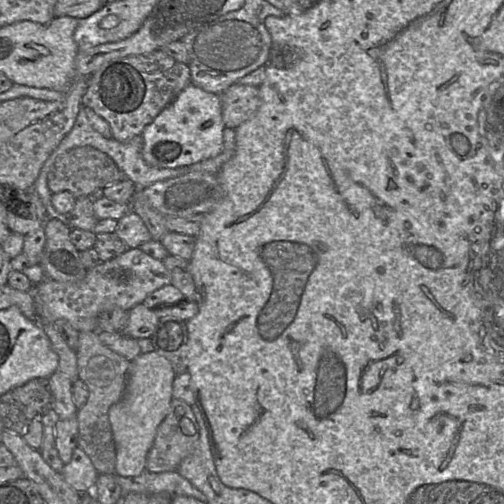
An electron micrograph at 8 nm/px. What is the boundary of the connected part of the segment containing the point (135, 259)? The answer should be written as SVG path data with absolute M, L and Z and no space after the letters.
M140 248L128 249L125 253L88 269L85 278L79 282L66 283L51 279L44 279L30 290L36 308L37 320L40 322L55 322L58 319L68 321L78 332L98 331L98 317L108 309L119 307L130 311L134 306L142 303L152 292L171 283L171 273L164 263L143 252Z

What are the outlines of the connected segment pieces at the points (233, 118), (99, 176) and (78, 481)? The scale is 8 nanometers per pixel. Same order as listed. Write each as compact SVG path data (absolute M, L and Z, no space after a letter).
M233 84L219 94L225 127L237 128L248 120L260 104L256 86Z
M90 146L76 147L59 156L48 174L48 188L52 194L68 191L77 199L81 196L89 196L95 190L104 189L110 184L126 177L117 167L116 163L105 153Z
M78 446L61 474L70 486L80 493L93 492L99 475L91 459Z

